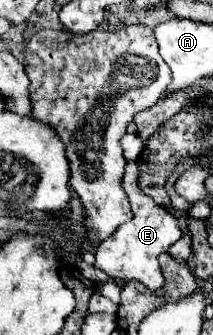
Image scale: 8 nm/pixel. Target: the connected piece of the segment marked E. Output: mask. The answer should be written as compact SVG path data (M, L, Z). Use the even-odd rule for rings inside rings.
M128 161L122 187L130 199L134 219L120 225L114 235L110 235L108 239L98 243L98 247L94 251L94 255L96 255L94 267L102 269L108 277L122 279L124 283L138 281L146 289L158 293L162 289L162 283L164 283L164 277L162 277L162 271L158 265L158 255L168 251L168 247L182 237L178 219L170 211L166 211L164 207L156 205L148 195L144 195L140 191L140 187L138 187L138 163L136 161Z

